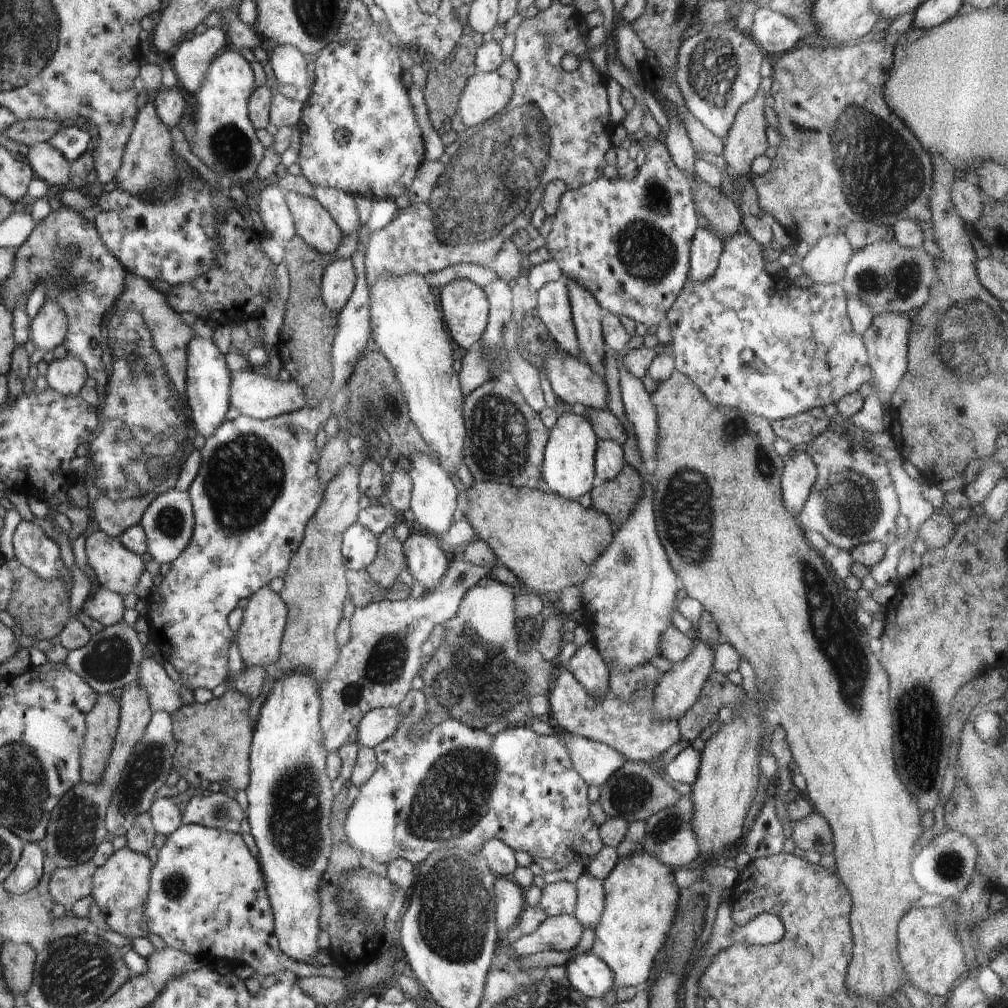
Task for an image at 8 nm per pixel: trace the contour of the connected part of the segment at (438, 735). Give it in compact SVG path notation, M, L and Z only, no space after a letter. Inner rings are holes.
M410 689L410 692L406 694L398 708L401 710L402 716L398 728L390 738L373 748L377 758L377 769L362 786L359 786L359 794L351 804L343 824L350 846L353 846L353 849L360 856L362 855L364 858L376 862L376 864L388 864L394 859L403 858L418 866L435 850L448 847L459 848L471 853L480 853L482 845L486 841L498 839L506 843L513 851L523 850L526 854L530 854L533 860L550 858L556 863L557 869L562 870L572 862L577 862L586 871L587 866L594 860L595 855L600 852L604 844L599 835L600 826L590 816L589 804L591 802L587 799L589 785L576 772L569 755L569 748L562 735L538 735L528 725L508 727L497 735L490 735L484 729L474 730L474 728L462 724L459 720L448 720L442 726L431 730L430 734L425 735L420 741L414 741L409 738L409 732L418 721L424 722L425 714L427 713L425 694L420 689Z

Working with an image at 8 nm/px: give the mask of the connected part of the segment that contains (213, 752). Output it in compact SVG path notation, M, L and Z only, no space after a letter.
M236 689L226 691L222 697L212 697L210 702L200 704L198 701L190 705L182 705L171 716L173 739L176 750L173 756L173 770L177 770L182 786L193 786L199 790L205 783L228 782L234 790L245 791L249 783L249 754L253 727L248 719L248 708L251 705L249 697L245 697Z

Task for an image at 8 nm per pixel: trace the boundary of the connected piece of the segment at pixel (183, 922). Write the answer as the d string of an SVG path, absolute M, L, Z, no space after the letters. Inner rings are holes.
M187 824L180 825L172 834L167 836L165 844L158 851L158 860L152 866L152 874L150 874L150 886L144 903L144 916L149 932L160 936L164 940L167 947L178 949L197 958L200 963L208 963L214 958L224 958L224 960L239 960L244 965L248 964L255 973L261 978L268 975L277 975L281 972L294 973L296 977L328 977L337 982L342 982L342 978L349 973L349 967L342 966L342 963L334 963L332 965L309 965L288 958L282 950L280 950L278 939L275 937L275 920L273 917L272 907L267 895L261 864L257 856L251 853L242 838L241 833L233 833L230 831L215 829L204 825Z

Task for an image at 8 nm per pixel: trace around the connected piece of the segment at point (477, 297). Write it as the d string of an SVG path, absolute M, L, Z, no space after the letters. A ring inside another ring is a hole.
M468 279L448 282L440 292L443 318L450 336L470 350L484 334L489 317L489 302L483 288Z

